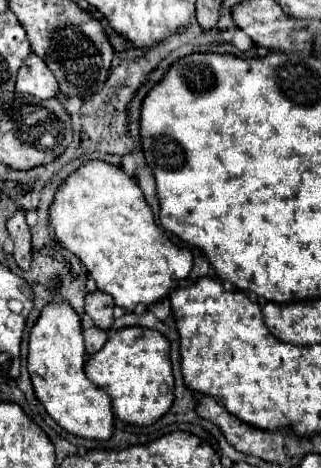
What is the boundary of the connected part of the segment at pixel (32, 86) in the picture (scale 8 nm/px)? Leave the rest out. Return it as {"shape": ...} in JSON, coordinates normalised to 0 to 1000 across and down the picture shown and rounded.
{"shape":[[[93,115],[75,132],[75,141],[62,141],[62,150],[56,150],[50,197],[93,201],[118,214],[150,214],[150,209],[174,205],[174,192],[181,192],[174,167],[162,162],[162,154],[137,137],[137,128],[125,128],[125,120],[112,120],[112,115]]]}

